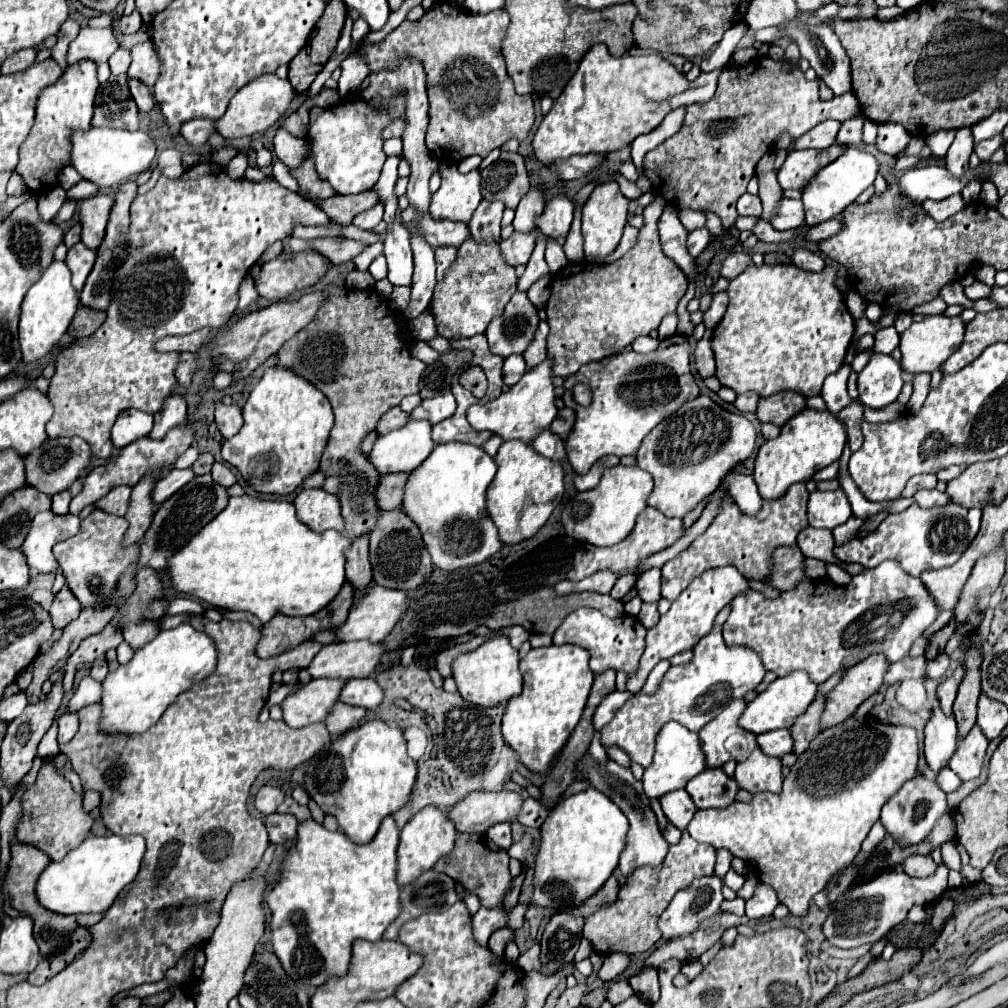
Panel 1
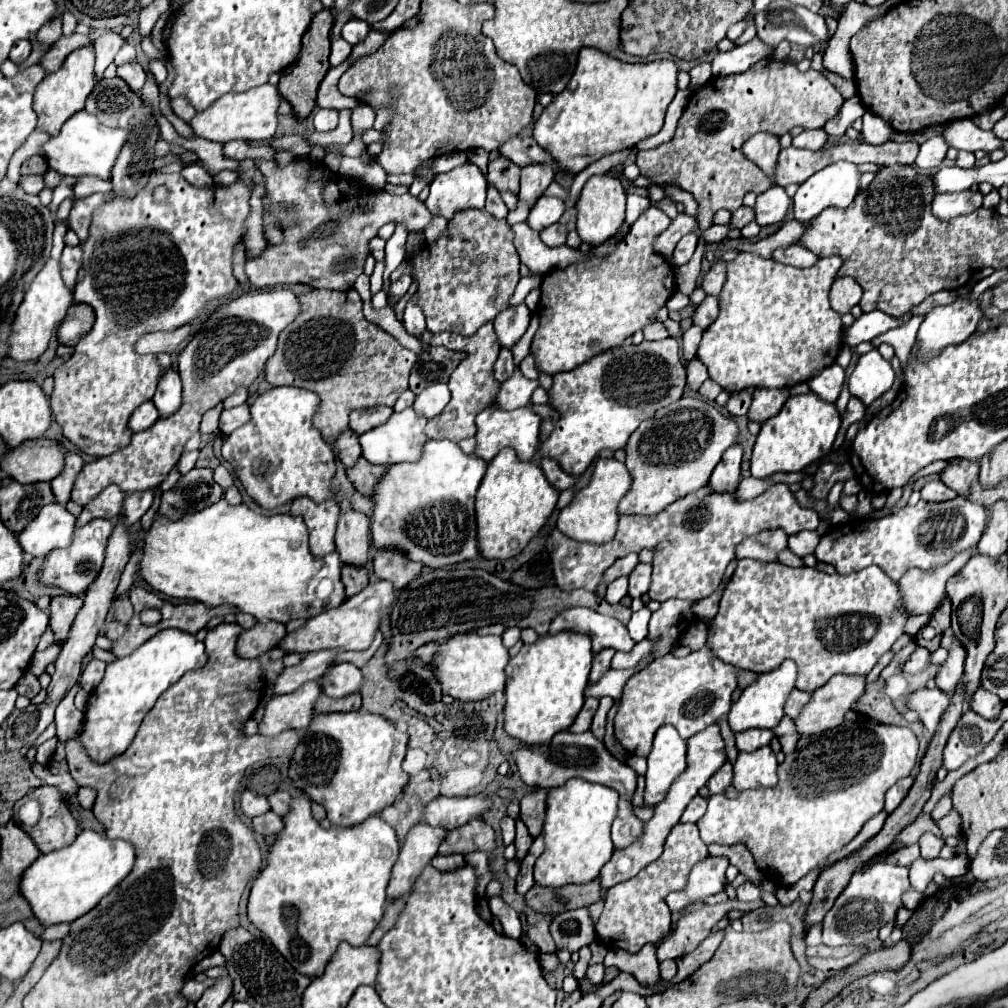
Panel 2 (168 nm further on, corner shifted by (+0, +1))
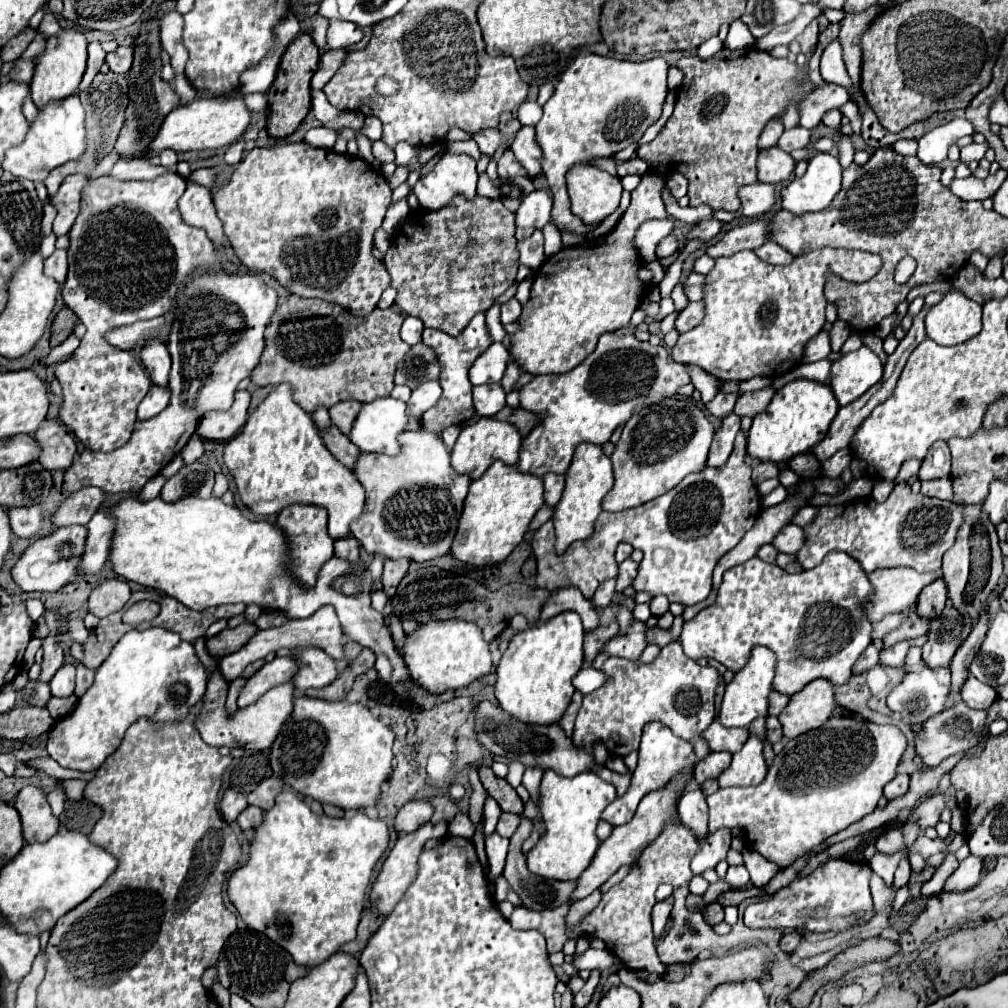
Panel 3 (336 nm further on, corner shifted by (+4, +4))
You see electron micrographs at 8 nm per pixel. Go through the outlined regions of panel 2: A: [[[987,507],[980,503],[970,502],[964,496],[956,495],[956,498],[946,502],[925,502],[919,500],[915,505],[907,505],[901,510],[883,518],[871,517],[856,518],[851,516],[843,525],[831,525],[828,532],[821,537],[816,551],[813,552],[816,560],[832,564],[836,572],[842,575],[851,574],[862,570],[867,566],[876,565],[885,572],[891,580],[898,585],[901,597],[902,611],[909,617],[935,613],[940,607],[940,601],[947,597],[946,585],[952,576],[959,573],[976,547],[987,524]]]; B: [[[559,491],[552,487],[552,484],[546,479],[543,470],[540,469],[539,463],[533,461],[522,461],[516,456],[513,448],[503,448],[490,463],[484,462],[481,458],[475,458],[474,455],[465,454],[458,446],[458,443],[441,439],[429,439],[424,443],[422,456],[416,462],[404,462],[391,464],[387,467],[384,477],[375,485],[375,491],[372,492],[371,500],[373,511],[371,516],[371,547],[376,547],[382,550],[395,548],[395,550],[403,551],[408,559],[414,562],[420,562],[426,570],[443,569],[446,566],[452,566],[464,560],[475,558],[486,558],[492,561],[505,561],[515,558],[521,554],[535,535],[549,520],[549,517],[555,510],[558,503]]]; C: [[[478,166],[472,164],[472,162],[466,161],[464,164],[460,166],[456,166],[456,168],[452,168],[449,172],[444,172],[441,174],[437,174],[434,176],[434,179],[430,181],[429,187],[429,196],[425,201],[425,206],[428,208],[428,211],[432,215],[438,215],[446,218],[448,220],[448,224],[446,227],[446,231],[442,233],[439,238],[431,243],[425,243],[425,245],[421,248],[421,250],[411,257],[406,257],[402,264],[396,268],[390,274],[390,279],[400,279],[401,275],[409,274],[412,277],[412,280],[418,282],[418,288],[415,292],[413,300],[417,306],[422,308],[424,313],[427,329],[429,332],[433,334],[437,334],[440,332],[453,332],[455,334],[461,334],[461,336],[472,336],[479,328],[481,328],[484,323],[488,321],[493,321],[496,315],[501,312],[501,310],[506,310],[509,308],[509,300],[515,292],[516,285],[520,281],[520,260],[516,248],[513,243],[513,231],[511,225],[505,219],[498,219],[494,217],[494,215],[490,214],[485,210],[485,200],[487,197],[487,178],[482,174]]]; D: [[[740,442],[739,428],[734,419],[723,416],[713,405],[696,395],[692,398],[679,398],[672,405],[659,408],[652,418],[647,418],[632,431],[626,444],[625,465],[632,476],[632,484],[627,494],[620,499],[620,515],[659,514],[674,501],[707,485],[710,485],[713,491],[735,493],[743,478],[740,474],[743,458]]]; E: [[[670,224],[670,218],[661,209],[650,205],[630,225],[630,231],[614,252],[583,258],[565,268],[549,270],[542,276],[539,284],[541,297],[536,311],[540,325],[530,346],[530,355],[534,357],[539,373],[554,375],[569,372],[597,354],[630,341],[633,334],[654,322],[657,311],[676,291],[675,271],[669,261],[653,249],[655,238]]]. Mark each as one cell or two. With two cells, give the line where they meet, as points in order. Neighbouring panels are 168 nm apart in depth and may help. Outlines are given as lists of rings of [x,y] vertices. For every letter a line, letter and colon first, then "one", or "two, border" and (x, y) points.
A: two, border (975, 549), (963, 549), (937, 567), (909, 568), (894, 580)
B: two, border (488, 463), (474, 497), (475, 540), (480, 556)
C: two, border (484, 209), (460, 209), (449, 221)
D: two, border (739, 443), (730, 445), (723, 452), (709, 475), (709, 484)
E: one

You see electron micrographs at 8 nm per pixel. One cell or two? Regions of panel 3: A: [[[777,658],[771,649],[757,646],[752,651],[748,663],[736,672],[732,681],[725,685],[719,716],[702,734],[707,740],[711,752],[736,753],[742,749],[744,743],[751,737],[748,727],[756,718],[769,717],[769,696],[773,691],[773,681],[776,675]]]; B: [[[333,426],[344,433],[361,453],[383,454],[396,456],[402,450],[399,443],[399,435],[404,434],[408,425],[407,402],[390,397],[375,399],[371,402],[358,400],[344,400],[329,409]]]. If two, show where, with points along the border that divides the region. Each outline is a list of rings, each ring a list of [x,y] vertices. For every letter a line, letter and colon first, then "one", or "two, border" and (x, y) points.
A: two, border (716, 719), (725, 726), (747, 728)
B: two, border (363, 402), (355, 419), (347, 436)

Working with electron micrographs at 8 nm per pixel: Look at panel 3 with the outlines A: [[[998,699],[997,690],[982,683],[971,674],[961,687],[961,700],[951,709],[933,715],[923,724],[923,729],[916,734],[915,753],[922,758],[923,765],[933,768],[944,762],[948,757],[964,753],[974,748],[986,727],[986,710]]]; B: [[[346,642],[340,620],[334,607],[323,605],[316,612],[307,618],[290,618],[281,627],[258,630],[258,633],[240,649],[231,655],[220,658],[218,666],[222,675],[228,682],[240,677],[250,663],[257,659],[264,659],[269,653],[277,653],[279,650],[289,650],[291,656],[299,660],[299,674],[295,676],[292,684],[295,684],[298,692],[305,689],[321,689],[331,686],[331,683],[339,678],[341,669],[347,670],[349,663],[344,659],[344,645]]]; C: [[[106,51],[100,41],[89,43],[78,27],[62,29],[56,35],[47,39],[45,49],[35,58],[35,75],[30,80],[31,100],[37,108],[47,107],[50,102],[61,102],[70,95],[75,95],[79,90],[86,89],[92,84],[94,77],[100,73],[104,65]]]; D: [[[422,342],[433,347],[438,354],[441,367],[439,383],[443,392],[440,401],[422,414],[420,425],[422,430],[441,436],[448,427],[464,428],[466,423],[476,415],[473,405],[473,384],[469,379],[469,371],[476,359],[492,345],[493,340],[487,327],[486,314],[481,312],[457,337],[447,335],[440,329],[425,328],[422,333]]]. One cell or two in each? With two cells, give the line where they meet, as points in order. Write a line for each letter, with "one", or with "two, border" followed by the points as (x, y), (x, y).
A: two, border (960, 700), (963, 700), (973, 708), (985, 710)
B: two, border (290, 652), (295, 649), (316, 646), (327, 652), (341, 668)
C: two, border (88, 42), (86, 46), (86, 66), (78, 85), (79, 89)
D: one

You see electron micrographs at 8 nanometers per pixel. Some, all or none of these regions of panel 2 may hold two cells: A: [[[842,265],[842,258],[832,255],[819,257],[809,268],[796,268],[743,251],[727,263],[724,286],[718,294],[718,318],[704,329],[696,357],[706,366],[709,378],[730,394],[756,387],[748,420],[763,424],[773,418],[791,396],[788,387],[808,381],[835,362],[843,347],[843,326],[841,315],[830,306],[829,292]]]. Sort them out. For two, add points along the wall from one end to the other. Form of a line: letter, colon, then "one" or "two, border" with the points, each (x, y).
A: two, border (787, 387), (758, 387), (756, 389)

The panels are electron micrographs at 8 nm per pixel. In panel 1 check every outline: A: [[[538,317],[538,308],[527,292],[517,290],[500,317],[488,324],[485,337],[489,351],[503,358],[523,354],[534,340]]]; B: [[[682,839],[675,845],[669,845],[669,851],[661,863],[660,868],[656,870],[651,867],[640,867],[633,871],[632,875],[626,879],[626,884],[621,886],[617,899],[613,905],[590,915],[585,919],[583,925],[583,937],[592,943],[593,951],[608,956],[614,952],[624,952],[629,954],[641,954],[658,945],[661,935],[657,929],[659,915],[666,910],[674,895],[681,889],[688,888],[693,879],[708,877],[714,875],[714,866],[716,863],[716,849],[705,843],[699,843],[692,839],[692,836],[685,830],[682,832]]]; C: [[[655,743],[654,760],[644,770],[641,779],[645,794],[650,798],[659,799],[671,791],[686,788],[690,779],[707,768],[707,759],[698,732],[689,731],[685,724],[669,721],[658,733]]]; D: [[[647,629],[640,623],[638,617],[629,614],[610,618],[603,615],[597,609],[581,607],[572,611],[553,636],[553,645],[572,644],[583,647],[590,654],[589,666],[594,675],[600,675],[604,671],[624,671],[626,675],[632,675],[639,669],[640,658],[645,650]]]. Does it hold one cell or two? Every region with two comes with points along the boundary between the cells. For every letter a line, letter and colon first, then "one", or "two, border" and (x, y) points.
A: one
B: one
C: one
D: one

